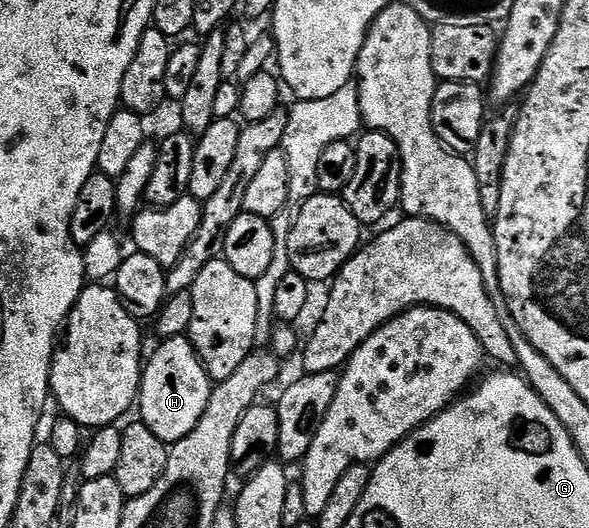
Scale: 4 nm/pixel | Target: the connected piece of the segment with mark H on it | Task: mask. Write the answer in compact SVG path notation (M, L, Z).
M188 337L167 338L160 345L150 358L148 355L143 366L139 418L159 440L172 444L183 440L183 436L199 424L199 416L203 416L203 408L207 408L211 379Z

